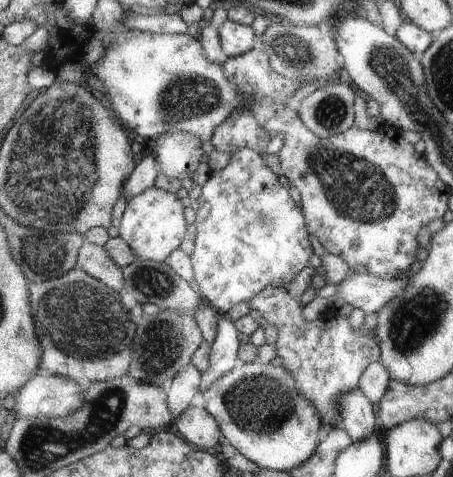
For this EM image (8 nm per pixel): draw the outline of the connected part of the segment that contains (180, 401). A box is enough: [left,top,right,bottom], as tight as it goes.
[166,363,202,418]

